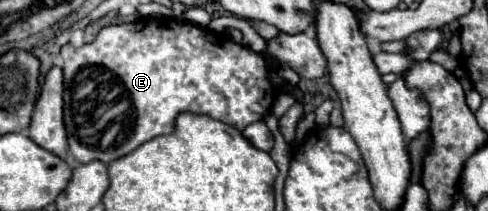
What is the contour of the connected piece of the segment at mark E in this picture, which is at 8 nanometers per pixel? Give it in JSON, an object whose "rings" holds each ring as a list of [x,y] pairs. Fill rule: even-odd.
{"rings":[[[140,18],[132,24],[110,24],[82,48],[64,44],[60,56],[64,60],[64,126],[68,148],[82,164],[92,160],[108,164],[160,134],[170,134],[178,112],[208,114],[244,130],[248,124],[262,120],[274,102],[262,54],[234,44],[228,34],[218,34],[190,22]]]}

